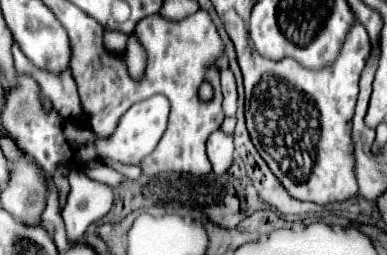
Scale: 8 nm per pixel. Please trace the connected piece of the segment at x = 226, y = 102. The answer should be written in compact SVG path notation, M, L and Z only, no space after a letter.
M221 69L221 89L223 89L223 113L227 117L233 117L237 111L237 87L235 87L235 77L231 69Z

